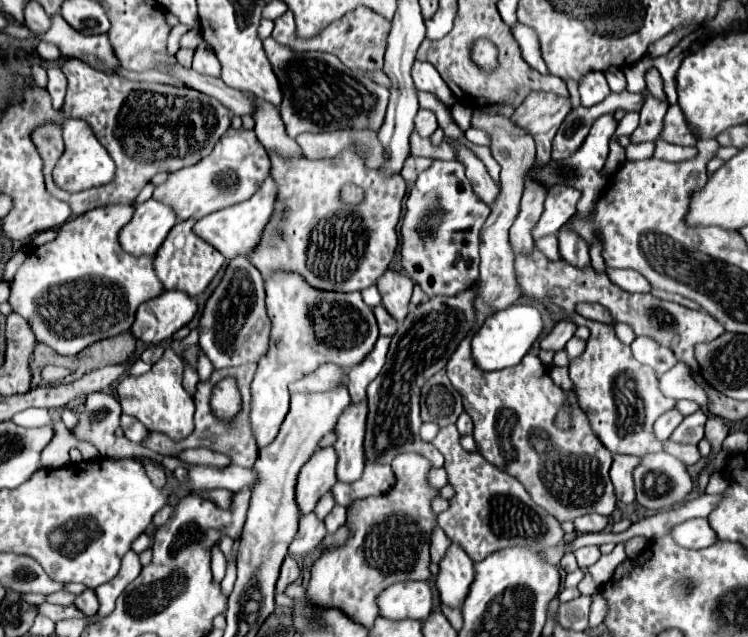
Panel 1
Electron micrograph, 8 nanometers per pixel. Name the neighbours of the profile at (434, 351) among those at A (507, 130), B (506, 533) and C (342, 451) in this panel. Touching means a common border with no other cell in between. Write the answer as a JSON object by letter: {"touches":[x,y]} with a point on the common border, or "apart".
{"A":{"touches":[474,303]},"B":{"touches":[440,452]},"C":{"touches":[364,431]}}

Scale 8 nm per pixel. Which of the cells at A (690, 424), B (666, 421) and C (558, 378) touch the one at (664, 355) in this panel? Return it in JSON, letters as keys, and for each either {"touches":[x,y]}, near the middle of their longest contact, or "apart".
{"A":"apart","B":"apart","C":"apart"}

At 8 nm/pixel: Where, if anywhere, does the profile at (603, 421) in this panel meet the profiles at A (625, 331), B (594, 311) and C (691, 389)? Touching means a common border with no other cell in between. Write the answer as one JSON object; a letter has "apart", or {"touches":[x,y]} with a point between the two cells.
{"A":{"touches":[618,337]},"B":{"touches":[593,320]},"C":{"touches":[659,386]}}

